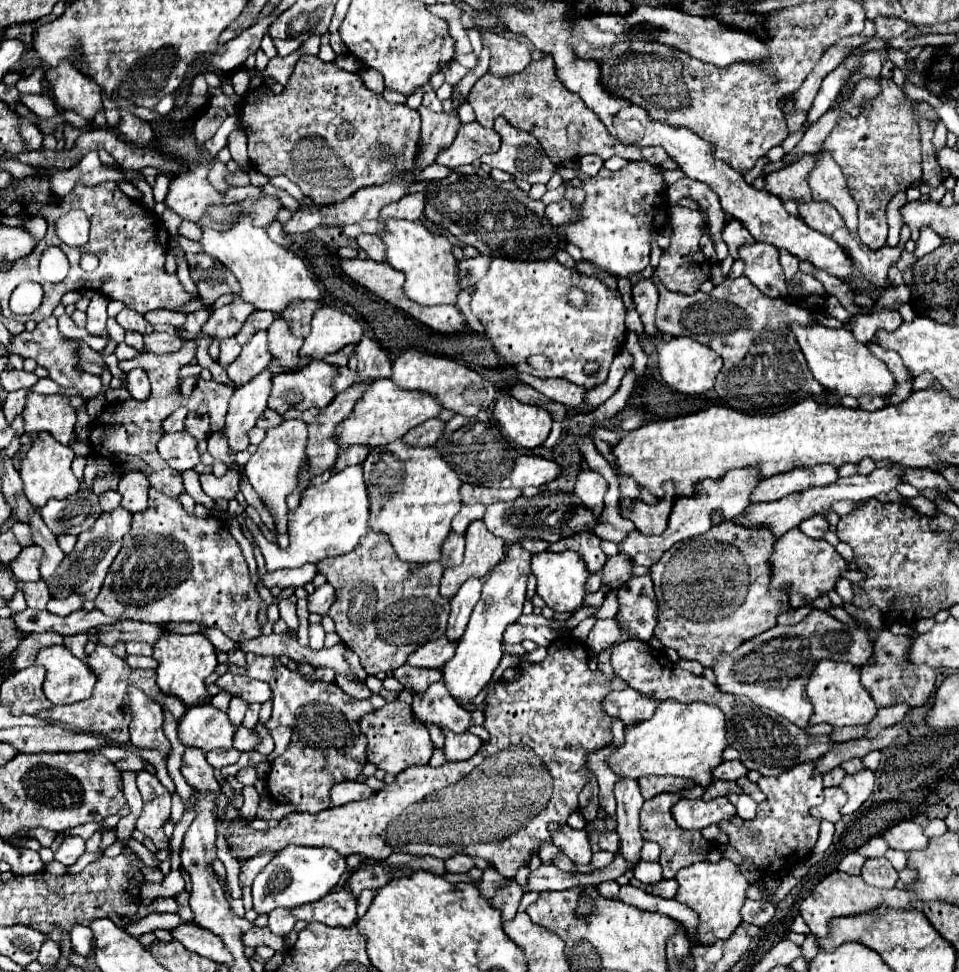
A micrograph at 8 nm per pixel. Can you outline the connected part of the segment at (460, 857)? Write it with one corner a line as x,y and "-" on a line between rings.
457,854
457,856
449,858
449,860
445,860
445,868
449,872
469,872
473,866
475,866
475,862
467,854

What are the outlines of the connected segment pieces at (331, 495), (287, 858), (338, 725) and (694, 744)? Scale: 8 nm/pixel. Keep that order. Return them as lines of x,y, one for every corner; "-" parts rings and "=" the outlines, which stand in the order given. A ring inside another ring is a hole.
349,466
343,472
333,474
323,486
309,486
303,492
299,508
289,512
289,548
281,549
277,544
271,544
249,517
246,521
264,557
267,572
273,572
279,568
299,568
307,562
315,564
325,556
339,556
355,550
359,538
369,532
367,518
369,498
363,470
361,466
=
287,846
259,872
253,882
253,908
259,914
269,914
275,908
287,906
295,908
301,904
315,902
323,898
347,870
345,856
335,854
335,850
327,848
311,848
311,846
=
247,654
247,676
263,680
273,692
273,714
265,724
267,730
277,726
291,726
293,738
287,750
275,758
267,776
267,790
275,802
293,804
297,812
317,814
329,808
329,790
333,784
353,780
365,766
365,738
359,730
359,718
371,712
367,700
349,698
333,682
311,682
305,680
297,670
285,668
273,656
=
661,702
651,720
625,728
625,744
607,758
607,764
619,778
639,780
641,776
679,776
707,788
713,782
711,770
723,760
721,754
727,746
725,714
717,706

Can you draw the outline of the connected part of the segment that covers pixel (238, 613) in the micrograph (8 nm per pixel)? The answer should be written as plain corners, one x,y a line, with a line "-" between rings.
150,488
149,505
143,514
133,516
129,534
123,538
123,548
113,560
99,596
93,600
95,608
113,618
143,620
149,624
169,622
199,622
209,628
219,628
235,642
245,642
261,635
257,615
261,598
251,582
248,564
239,544
229,534
225,522
217,518
189,516
183,506
165,494

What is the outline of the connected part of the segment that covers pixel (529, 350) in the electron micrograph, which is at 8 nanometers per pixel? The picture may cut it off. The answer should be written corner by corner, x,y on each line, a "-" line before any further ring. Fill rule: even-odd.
493,258
487,276
477,284
471,310
509,366
539,378
567,378
581,388
595,388
607,380
609,366
627,336
621,294
609,290
595,276
585,276
561,266
555,258
531,262
-
571,288
581,288
587,294
587,302
593,304
593,310
575,308
567,298
-
533,354
549,358
549,372
537,372
529,366
527,358
-
587,362
601,364
599,374
585,376
583,366

